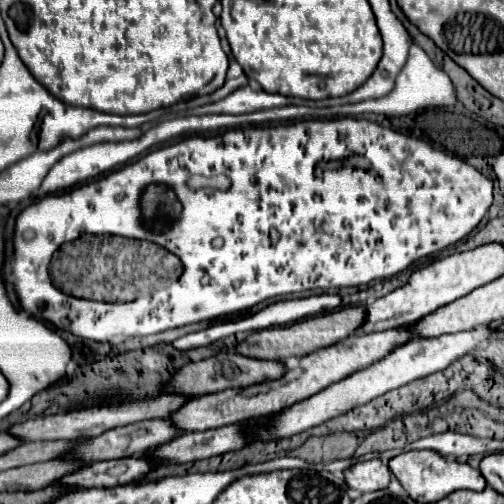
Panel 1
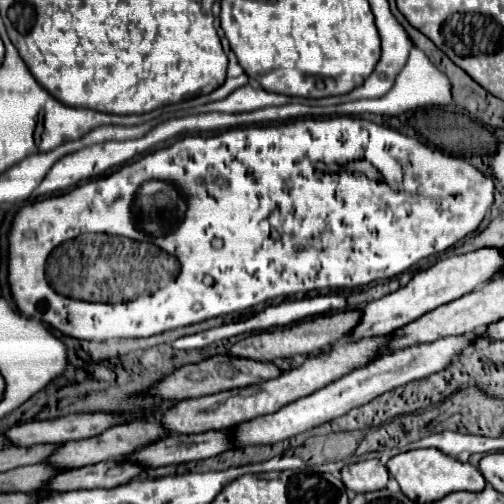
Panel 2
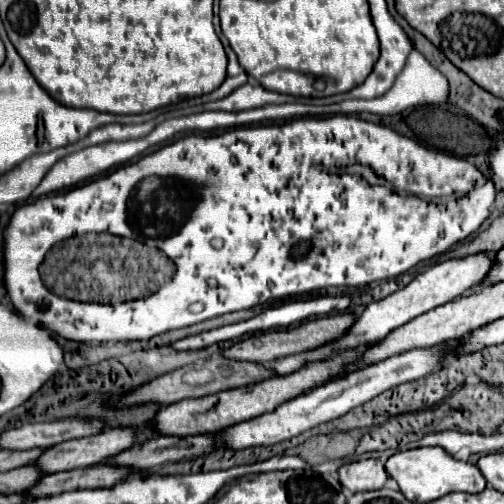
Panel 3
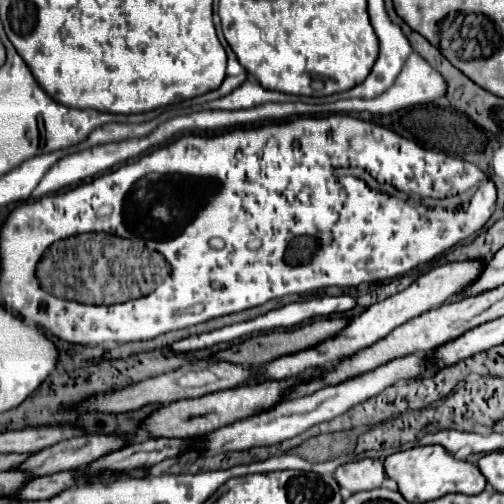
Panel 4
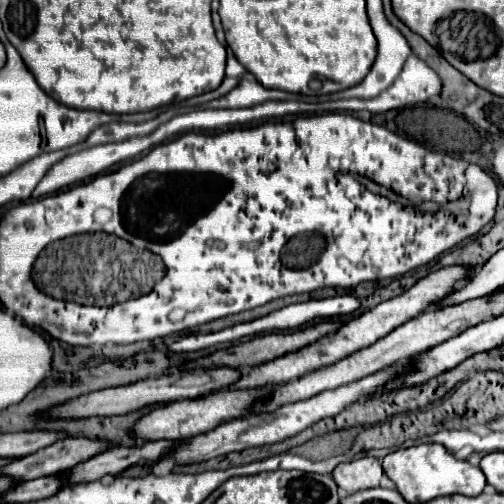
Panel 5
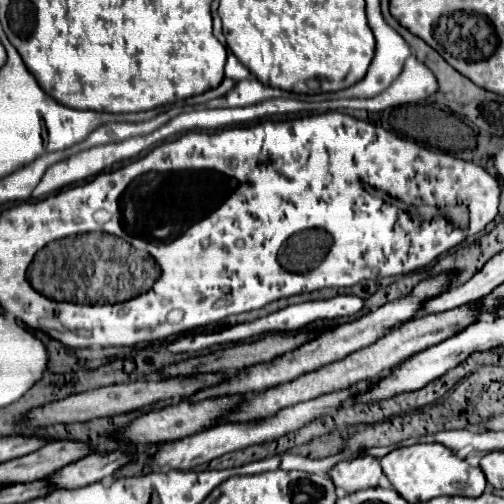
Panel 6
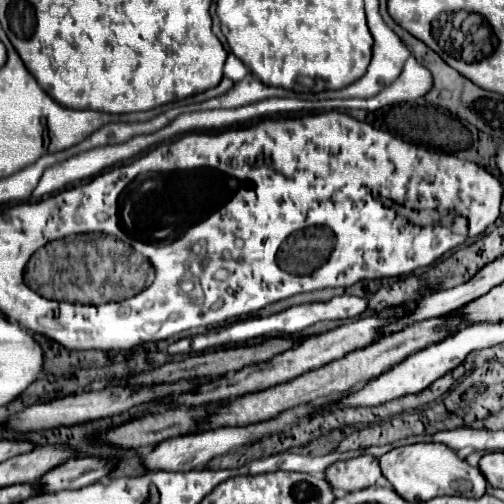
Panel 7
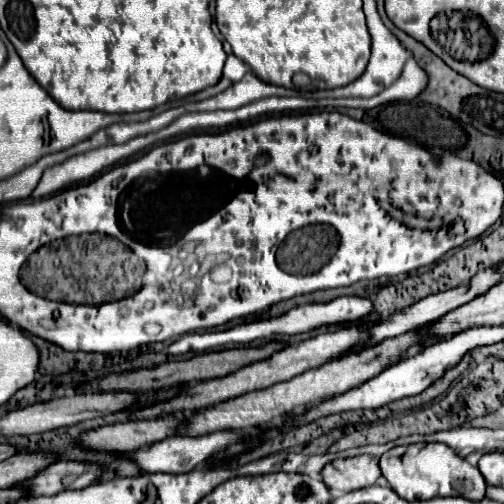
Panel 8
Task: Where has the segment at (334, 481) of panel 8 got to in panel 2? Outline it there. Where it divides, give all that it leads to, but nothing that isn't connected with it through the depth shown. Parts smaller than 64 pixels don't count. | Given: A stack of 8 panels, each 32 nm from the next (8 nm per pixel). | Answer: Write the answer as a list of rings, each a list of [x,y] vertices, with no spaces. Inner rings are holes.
[[[362,460],[342,468],[342,480],[346,484],[346,491],[350,498],[354,498],[361,492],[386,488],[388,478],[390,472],[380,460]]]

